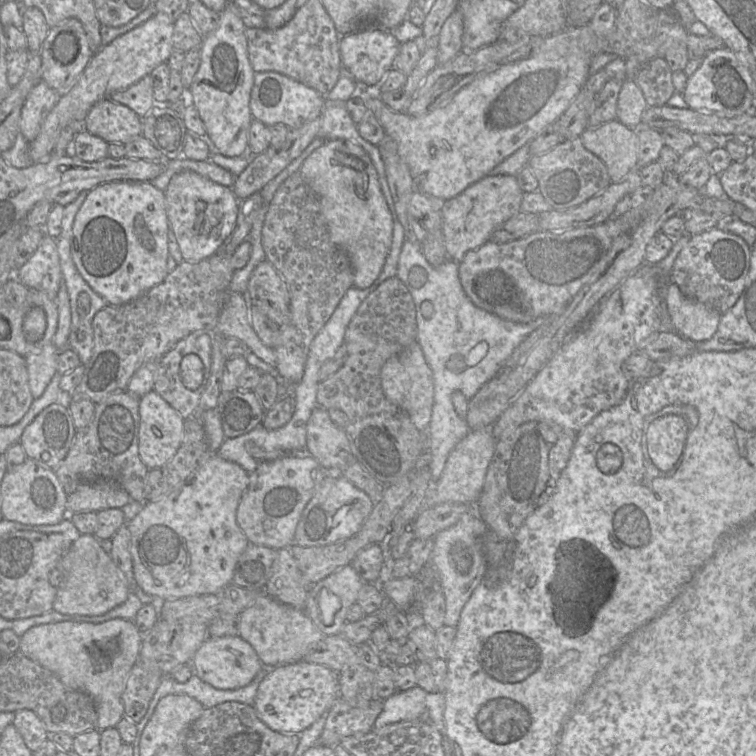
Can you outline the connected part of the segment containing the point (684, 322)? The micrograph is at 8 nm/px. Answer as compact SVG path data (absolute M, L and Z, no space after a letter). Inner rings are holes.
M675 283L664 288L664 302L673 329L692 342L706 341L716 333L721 313L683 295Z

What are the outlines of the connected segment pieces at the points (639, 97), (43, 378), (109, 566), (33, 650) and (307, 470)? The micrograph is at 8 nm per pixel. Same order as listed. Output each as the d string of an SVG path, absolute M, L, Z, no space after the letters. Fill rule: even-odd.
M625 79L618 95L616 119L631 129L638 129L646 108L648 104L635 79Z
M52 343L47 344L37 354L25 356L29 386L34 399L39 398L57 373L57 356L60 350Z
M81 534L61 561L61 584L53 609L66 615L102 615L123 604L131 588L95 535Z
M111 619L103 623L62 621L40 624L28 629L20 637L19 651L55 674L68 688L82 691L92 697L98 716L97 729L116 727L124 717L122 694L127 677L139 660L143 633L132 620Z
M307 452L286 454L274 461L259 461L257 468L249 473L249 486L237 510L237 522L250 543L274 549L296 544L296 528L304 508L328 473Z

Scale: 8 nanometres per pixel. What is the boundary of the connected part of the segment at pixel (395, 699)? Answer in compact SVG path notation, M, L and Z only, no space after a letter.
M417 685L405 691L399 690L383 700L383 709L372 729L380 729L385 725L401 721L411 721L428 713L433 726L442 737L447 737L444 710L443 693L430 693Z

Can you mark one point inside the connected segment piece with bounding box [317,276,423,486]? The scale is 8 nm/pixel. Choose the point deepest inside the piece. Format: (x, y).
(387, 444)

